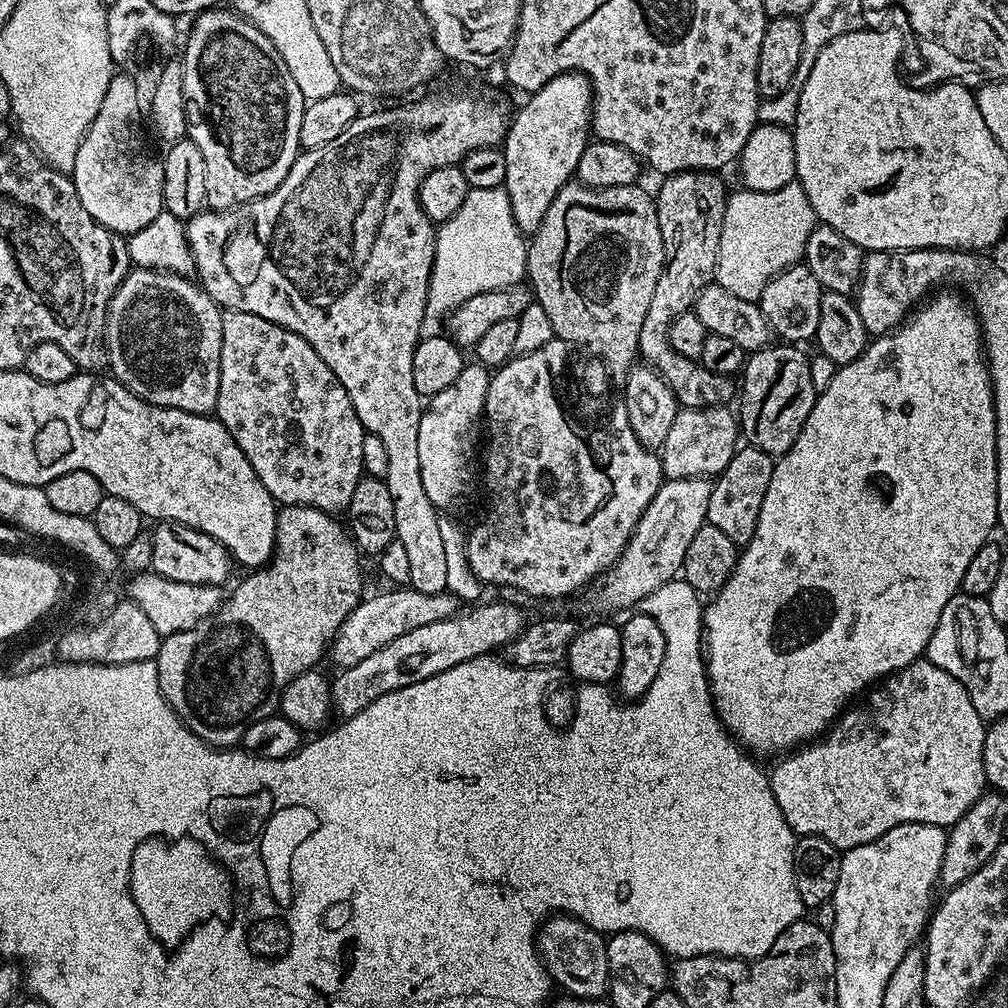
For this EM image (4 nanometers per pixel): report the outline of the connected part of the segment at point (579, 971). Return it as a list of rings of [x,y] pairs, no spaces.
[[[552,914],[541,923],[535,937],[536,951],[544,969],[552,977],[553,985],[564,987],[569,996],[580,1000],[598,1000],[608,991],[608,963],[606,950],[608,945],[605,937],[576,920],[573,916]]]

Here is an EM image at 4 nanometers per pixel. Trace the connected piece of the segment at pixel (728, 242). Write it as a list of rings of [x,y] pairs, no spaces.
[[[798,182],[769,193],[741,191],[727,197],[714,280],[738,298],[759,301],[762,290],[778,273],[804,260],[807,239],[818,221]]]

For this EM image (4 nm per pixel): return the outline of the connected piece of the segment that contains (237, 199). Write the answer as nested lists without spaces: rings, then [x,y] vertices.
[[[223,6],[209,8],[201,12],[191,21],[192,29],[188,32],[188,45],[182,54],[182,94],[184,95],[184,110],[187,120],[187,139],[193,140],[202,150],[202,162],[206,162],[206,198],[207,207],[212,210],[231,210],[241,207],[249,200],[255,200],[257,196],[270,194],[290,174],[290,166],[294,166],[296,157],[300,155],[300,131],[302,130],[302,114],[304,113],[305,99],[302,91],[298,88],[293,74],[287,69],[286,62],[281,54],[274,48],[274,42],[258,28],[258,26],[245,19],[235,10],[224,9]]]

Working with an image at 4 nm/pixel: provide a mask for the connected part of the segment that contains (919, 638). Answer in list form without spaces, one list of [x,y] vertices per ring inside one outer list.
[[[941,291],[939,294],[936,294],[941,294],[941,296],[933,295],[927,302],[921,303],[900,327],[894,328],[890,332],[885,332],[883,336],[875,337],[869,343],[868,349],[858,359],[837,367],[834,378],[830,378],[830,386],[826,386],[826,390],[818,393],[814,406],[810,410],[810,418],[806,418],[806,422],[802,426],[794,446],[790,446],[788,453],[785,456],[779,457],[773,463],[772,473],[770,474],[770,486],[766,486],[766,498],[762,498],[762,510],[758,510],[758,526],[754,526],[754,536],[750,538],[748,544],[743,545],[739,549],[736,565],[730,574],[730,578],[709,599],[712,601],[709,604],[707,601],[703,605],[704,634],[702,643],[706,649],[706,667],[708,670],[708,685],[712,691],[712,705],[715,706],[716,714],[720,717],[721,724],[727,728],[733,740],[757,757],[772,755],[772,757],[775,757],[777,754],[787,753],[789,750],[795,750],[809,742],[815,741],[817,738],[823,737],[828,729],[840,719],[845,709],[849,707],[850,701],[848,699],[851,696],[858,695],[860,691],[863,693],[869,686],[883,681],[891,676],[892,673],[898,672],[901,668],[910,666],[915,660],[921,659],[928,651],[928,643],[938,626],[938,618],[942,618],[942,610],[946,606],[946,602],[950,602],[950,598],[954,598],[960,592],[960,583],[966,574],[966,566],[970,566],[970,561],[973,560],[974,554],[978,554],[978,550],[982,550],[982,546],[989,543],[991,536],[988,535],[992,531],[994,533],[997,531],[996,415],[994,414],[994,398],[992,397],[992,379],[988,373],[984,345],[980,334],[980,321],[976,319],[975,311],[969,307],[963,295],[960,295],[961,297],[951,296],[948,292],[951,291]]]

